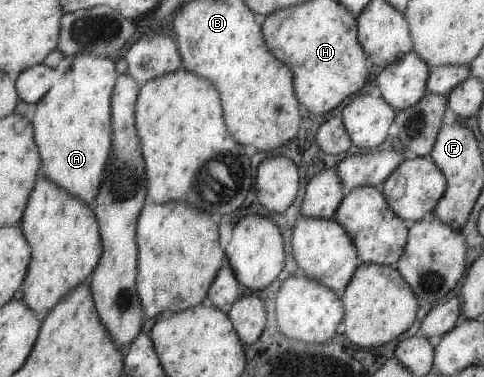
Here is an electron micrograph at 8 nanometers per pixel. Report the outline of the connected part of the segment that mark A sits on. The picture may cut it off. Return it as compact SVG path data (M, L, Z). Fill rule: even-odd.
M78 54L66 56L54 70L55 81L50 90L36 102L34 116L29 120L32 124L34 143L39 153L40 173L56 184L58 188L68 192L70 196L89 206L94 202L102 178L107 175L106 166L110 162L112 152L112 126L110 126L110 96L117 78L115 63L112 58L94 54Z

